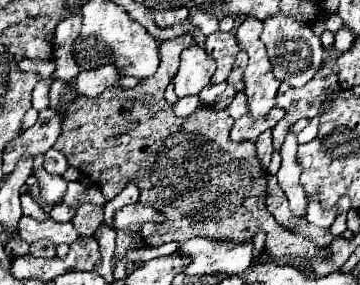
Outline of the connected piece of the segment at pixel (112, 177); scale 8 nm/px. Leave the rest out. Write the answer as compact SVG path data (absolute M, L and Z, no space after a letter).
M182 34L172 40L164 40L160 44L160 66L154 76L138 82L134 88L107 88L96 98L74 98L64 108L64 124L60 138L54 148L60 150L68 164L78 168L82 176L86 176L96 188L104 194L106 200L112 200L126 184L136 184L140 188L138 202L152 204L162 216L164 222L146 222L140 228L140 236L148 246L162 246L168 242L184 242L190 238L212 238L218 242L240 244L244 240L252 240L258 232L266 234L264 254L268 258L286 258L294 256L302 262L312 262L316 256L332 256L330 246L318 248L314 240L302 236L300 232L282 228L274 216L266 210L266 174L256 156L256 146L250 142L232 142L230 128L234 120L228 110L214 110L210 106L198 106L196 112L188 118L178 118L172 112L170 102L164 98L164 90L174 76L180 60L180 52L194 44L192 34Z

